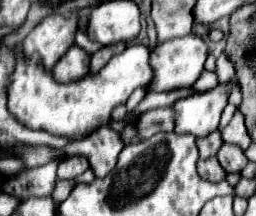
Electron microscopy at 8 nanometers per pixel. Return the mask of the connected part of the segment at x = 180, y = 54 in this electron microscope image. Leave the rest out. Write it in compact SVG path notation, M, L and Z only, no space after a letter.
M194 34L160 44L150 52L154 80L146 90L170 92L194 86L194 82L200 78L204 70L206 58L208 58L208 46L200 36Z

